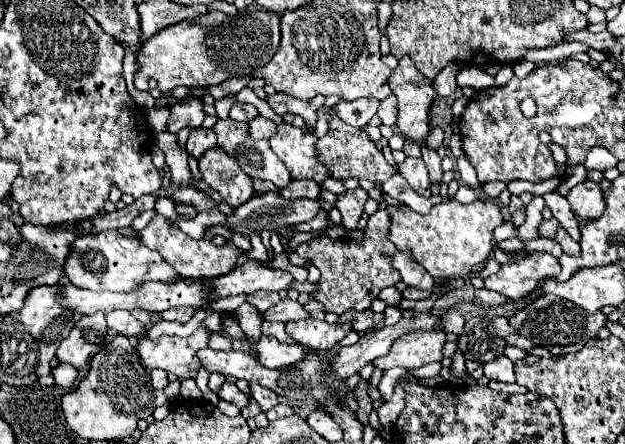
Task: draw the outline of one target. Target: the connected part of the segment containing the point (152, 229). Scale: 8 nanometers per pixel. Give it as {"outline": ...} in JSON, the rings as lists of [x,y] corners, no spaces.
{"outline":[[[154,217],[150,221],[150,225],[140,231],[140,241],[158,251],[180,275],[188,277],[188,279],[202,279],[202,277],[216,277],[216,275],[224,275],[228,273],[228,269],[236,263],[236,257],[242,253],[238,247],[214,247],[212,243],[206,241],[192,241],[190,237],[186,237],[176,225],[174,221],[166,219],[166,217]]]}

